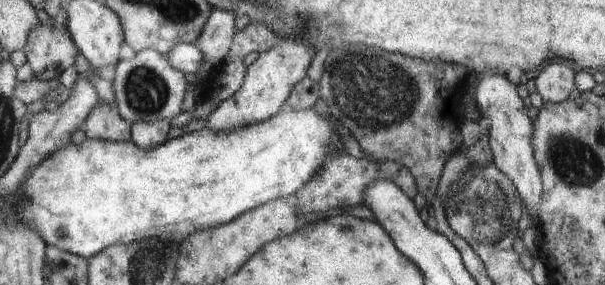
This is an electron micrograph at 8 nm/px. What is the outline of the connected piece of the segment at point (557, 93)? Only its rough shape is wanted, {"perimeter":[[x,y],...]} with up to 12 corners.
{"perimeter":[[563,63],[547,65],[536,78],[545,102],[564,102],[573,71]]}

